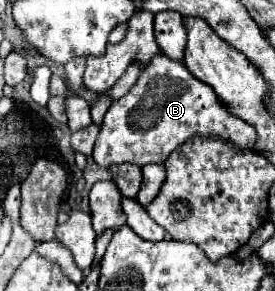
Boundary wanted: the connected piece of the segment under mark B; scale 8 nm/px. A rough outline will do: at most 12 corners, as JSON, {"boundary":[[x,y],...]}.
{"boundary":[[157,55],[113,101],[93,161],[163,163],[217,133],[253,151],[183,61]]}

